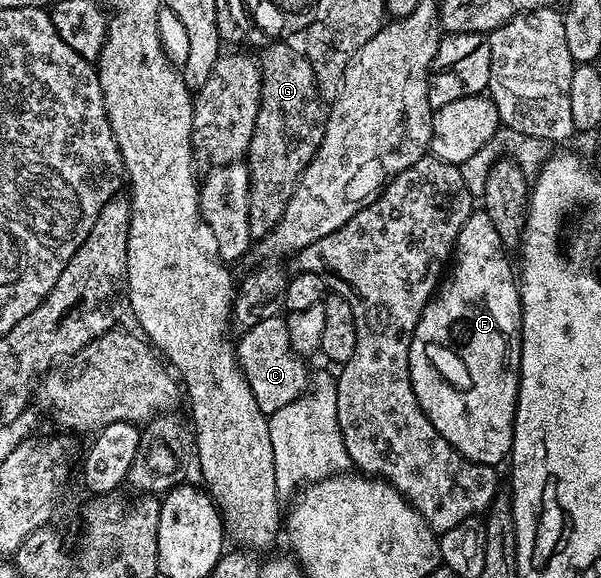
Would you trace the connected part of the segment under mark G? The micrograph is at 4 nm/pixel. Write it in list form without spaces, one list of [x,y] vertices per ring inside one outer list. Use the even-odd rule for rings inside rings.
[[[272,42],[264,53],[259,53],[260,65],[260,105],[258,118],[254,122],[254,134],[246,153],[249,170],[249,226],[253,241],[260,240],[286,214],[286,202],[294,194],[304,167],[311,162],[323,140],[326,104],[320,95],[314,70],[303,51],[294,49],[288,42]]]

